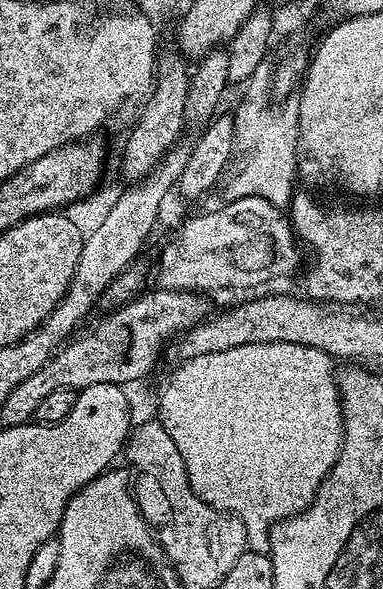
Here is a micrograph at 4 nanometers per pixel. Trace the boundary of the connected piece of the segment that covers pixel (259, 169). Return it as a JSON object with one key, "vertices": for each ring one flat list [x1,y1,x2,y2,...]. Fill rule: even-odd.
{"vertices":[[268,62,261,63,248,83,244,84,245,96,237,111,232,112,235,125,234,148,238,163,237,168,236,163,232,168,233,176,231,171,224,180,224,198,263,197,263,201,271,201,271,205,285,209,295,194,293,179,295,183,298,178,297,99,289,97,284,101,274,101,271,98,272,82,273,67]]}

